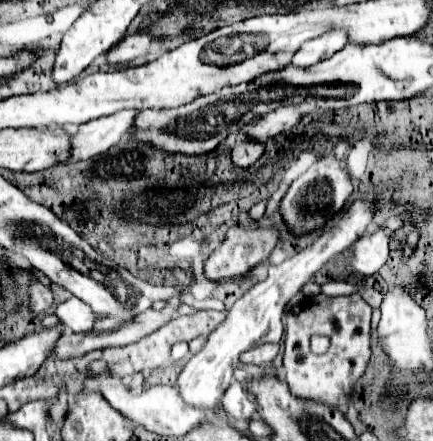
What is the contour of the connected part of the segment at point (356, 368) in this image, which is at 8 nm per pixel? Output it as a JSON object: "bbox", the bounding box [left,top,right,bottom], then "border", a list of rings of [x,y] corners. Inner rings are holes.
{"bbox":[283,294,371,408],"border":[[[325,294],[307,296],[295,308],[289,310],[287,326],[285,326],[285,352],[283,352],[283,368],[285,382],[293,396],[303,400],[315,400],[337,408],[341,398],[349,398],[355,394],[355,386],[363,376],[371,348],[369,348],[369,322],[371,322],[371,306],[361,298],[361,294],[335,296],[329,298]],[[311,334],[327,334],[331,338],[331,346],[325,354],[317,356],[309,348]]]}

